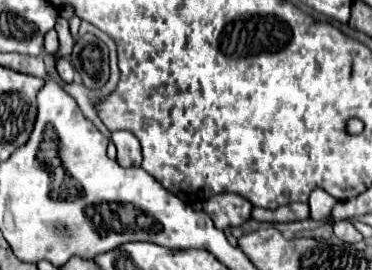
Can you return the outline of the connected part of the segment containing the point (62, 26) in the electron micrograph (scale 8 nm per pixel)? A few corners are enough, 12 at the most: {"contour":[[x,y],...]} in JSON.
{"contour":[[59,16],[55,30],[60,40],[58,56],[69,57],[75,41],[68,21]]}

